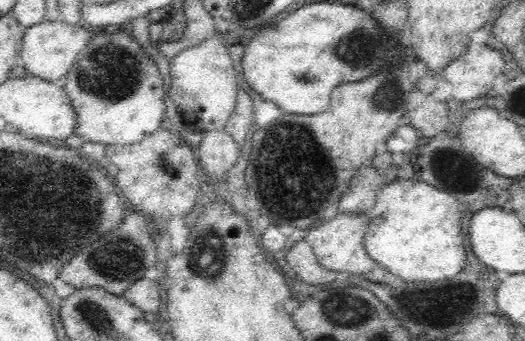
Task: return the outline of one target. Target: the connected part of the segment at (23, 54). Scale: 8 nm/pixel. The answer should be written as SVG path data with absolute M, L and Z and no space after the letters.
M57 18L55 21L43 20L30 26L23 36L19 50L19 63L25 68L26 74L42 77L46 82L61 82L70 70L81 50L91 42L92 36L80 25L68 25Z

